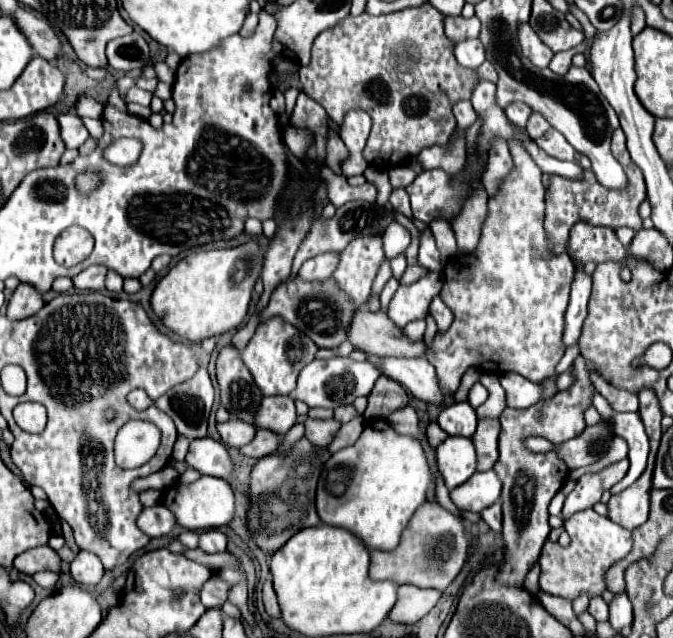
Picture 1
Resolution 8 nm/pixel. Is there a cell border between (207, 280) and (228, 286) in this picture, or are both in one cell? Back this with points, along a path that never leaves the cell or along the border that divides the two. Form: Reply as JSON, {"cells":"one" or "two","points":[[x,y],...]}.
{"cells":"one","points":[[216,289]]}

